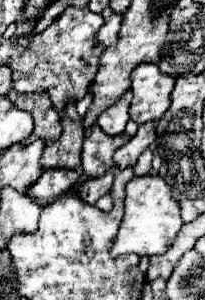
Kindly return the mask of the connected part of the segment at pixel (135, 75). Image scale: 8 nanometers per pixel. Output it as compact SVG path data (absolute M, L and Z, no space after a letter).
M143 63L135 67L135 71L131 73L133 101L129 107L129 117L137 125L161 119L171 103L173 85L175 79L163 75L157 65Z

